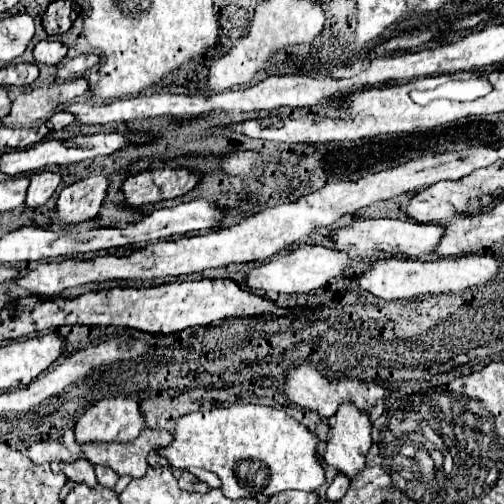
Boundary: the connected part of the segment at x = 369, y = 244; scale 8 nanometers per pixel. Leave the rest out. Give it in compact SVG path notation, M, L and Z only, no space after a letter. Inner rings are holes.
M368 218L368 220L360 220L360 222L354 222L352 226L344 226L336 230L334 242L336 242L336 248L340 250L344 248L354 248L358 252L384 250L384 252L392 252L398 258L420 258L424 254L434 252L434 248L442 240L442 232L444 232L444 226L440 224L418 224L416 220L410 220L410 218L400 218L400 220Z

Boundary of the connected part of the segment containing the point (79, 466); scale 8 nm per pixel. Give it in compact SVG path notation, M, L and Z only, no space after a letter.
M80 458L80 460L76 460L76 462L64 464L64 466L62 466L62 474L64 474L68 480L76 482L76 484L86 484L86 486L90 486L90 488L98 486L96 476L94 476L94 466L92 466L86 458Z

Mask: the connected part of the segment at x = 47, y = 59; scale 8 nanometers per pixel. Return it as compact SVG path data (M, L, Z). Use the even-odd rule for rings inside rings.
M42 40L34 46L34 58L40 64L58 64L64 60L68 52L68 46L58 42L58 40Z

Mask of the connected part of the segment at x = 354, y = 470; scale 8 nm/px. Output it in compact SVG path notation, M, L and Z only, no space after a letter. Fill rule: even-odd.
M342 404L330 420L332 440L322 456L328 466L334 466L348 478L358 476L366 464L366 452L372 444L372 422L352 404Z

